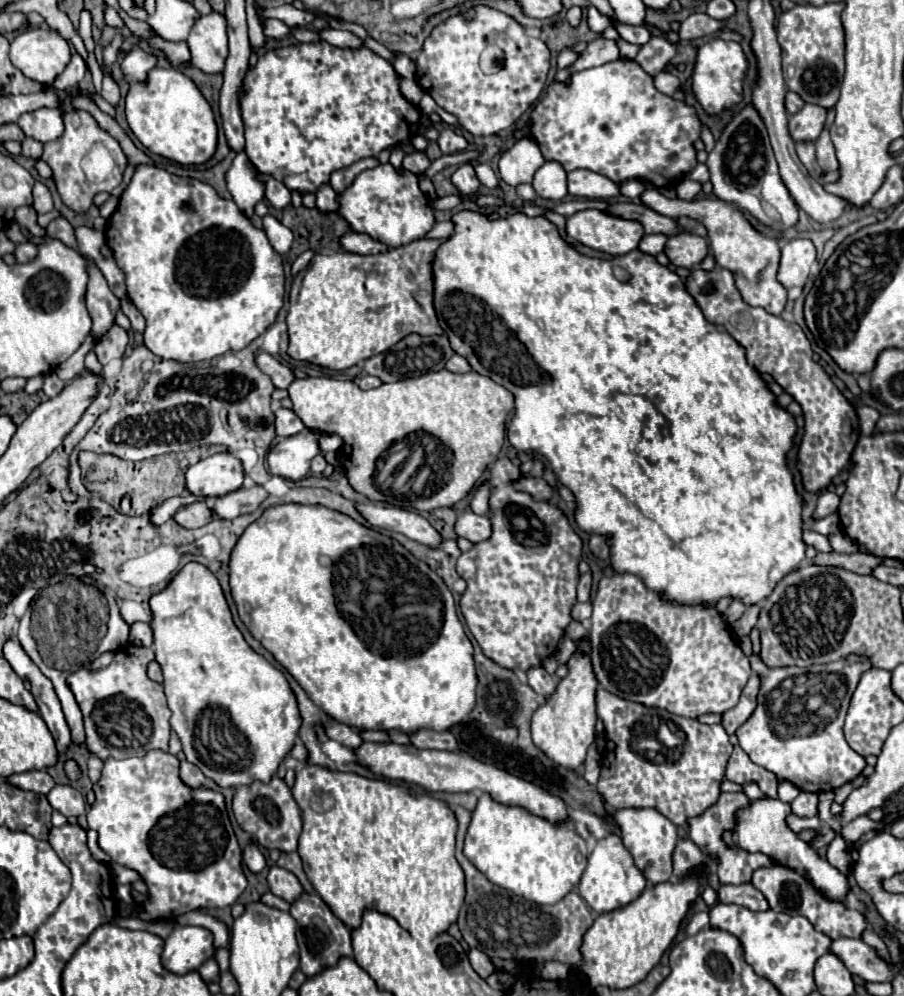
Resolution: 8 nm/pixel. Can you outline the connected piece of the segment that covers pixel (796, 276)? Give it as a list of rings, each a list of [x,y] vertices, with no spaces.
[[[794,239],[782,247],[780,267],[778,267],[778,281],[786,287],[804,287],[808,281],[810,269],[816,261],[814,243],[808,239]]]

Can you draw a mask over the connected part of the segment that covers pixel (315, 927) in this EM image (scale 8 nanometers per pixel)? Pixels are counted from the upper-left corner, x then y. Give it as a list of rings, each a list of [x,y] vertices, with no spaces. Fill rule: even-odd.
[[[302,893],[298,901],[292,903],[290,915],[298,923],[296,939],[300,945],[300,971],[310,977],[316,975],[318,971],[332,967],[338,963],[342,955],[350,957],[352,955],[352,943],[350,943],[350,929],[328,909],[328,905],[316,895],[316,893]]]

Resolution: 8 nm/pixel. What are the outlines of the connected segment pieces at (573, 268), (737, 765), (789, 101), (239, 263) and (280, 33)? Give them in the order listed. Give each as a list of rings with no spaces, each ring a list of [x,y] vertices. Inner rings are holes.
[[[462,211],[462,213],[456,213],[452,217],[452,221],[456,223],[456,231],[454,235],[450,235],[450,239],[446,243],[440,245],[440,249],[436,251],[436,259],[434,259],[434,307],[436,307],[436,313],[438,313],[438,321],[440,321],[440,327],[444,329],[444,333],[448,335],[450,339],[450,345],[454,347],[454,351],[462,357],[468,359],[468,363],[472,365],[472,369],[480,375],[486,375],[490,377],[494,383],[506,387],[512,395],[514,395],[514,417],[508,425],[508,439],[510,443],[518,449],[518,451],[534,451],[538,455],[542,455],[552,471],[556,473],[558,481],[568,487],[572,493],[574,493],[574,499],[576,499],[576,511],[574,511],[574,521],[578,525],[580,531],[586,531],[586,533],[596,533],[596,535],[602,535],[606,537],[606,543],[610,547],[610,563],[612,563],[612,569],[616,573],[632,573],[636,577],[642,579],[642,583],[656,591],[662,601],[668,601],[668,603],[676,603],[676,605],[706,605],[706,607],[714,607],[722,597],[730,597],[734,601],[740,601],[744,605],[756,605],[760,601],[764,601],[772,591],[774,587],[778,585],[778,581],[782,581],[788,573],[792,573],[798,563],[806,557],[806,543],[802,539],[802,495],[796,491],[796,485],[794,485],[794,475],[788,467],[788,453],[790,449],[794,447],[794,437],[796,437],[796,421],[794,421],[794,415],[790,411],[786,411],[784,407],[780,407],[776,403],[776,397],[774,393],[768,389],[766,381],[760,377],[760,373],[748,365],[746,361],[746,349],[740,347],[740,343],[726,331],[718,331],[716,325],[708,323],[704,313],[700,311],[700,307],[694,303],[692,295],[684,289],[684,281],[672,273],[668,267],[660,265],[652,255],[646,255],[638,249],[622,255],[622,257],[614,257],[612,261],[608,259],[598,259],[598,257],[586,257],[586,255],[580,255],[576,249],[572,249],[558,233],[558,229],[546,219],[546,217],[526,217],[522,213],[516,213],[516,215],[510,215],[508,219],[498,219],[498,221],[488,221],[488,217],[484,213],[474,213],[474,211]],[[614,267],[622,267],[630,273],[630,279],[624,283],[624,281],[618,281],[612,273]]]
[[[734,745],[734,753],[732,753],[730,761],[728,761],[726,779],[728,779],[728,781],[734,781],[734,783],[756,781],[756,783],[760,785],[760,789],[762,789],[768,797],[772,797],[772,799],[778,797],[778,795],[776,795],[776,783],[774,783],[776,775],[774,775],[774,773],[768,773],[766,769],[758,767],[756,763],[752,763],[750,757],[748,757],[738,745]]]
[[[786,93],[784,107],[786,107],[786,113],[788,113],[788,115],[794,115],[794,113],[798,113],[798,111],[804,107],[804,103],[802,103],[802,99],[798,99],[798,95]]]
[[[138,165],[132,181],[120,195],[120,203],[116,211],[110,217],[110,225],[106,229],[106,243],[114,253],[114,259],[118,267],[126,275],[126,297],[134,303],[134,307],[144,315],[146,319],[146,331],[144,331],[144,345],[158,357],[174,359],[180,363],[196,363],[214,359],[218,355],[224,355],[226,351],[238,351],[244,349],[248,343],[252,343],[256,337],[260,337],[276,319],[280,307],[284,305],[284,267],[282,257],[272,249],[266,233],[262,229],[256,229],[248,217],[244,217],[234,201],[222,199],[208,183],[188,179],[180,179],[178,175],[170,175],[166,169],[160,169],[156,165]]]
[[[264,19],[262,29],[264,29],[266,37],[274,37],[274,39],[282,39],[282,37],[290,35],[290,27],[278,19]]]

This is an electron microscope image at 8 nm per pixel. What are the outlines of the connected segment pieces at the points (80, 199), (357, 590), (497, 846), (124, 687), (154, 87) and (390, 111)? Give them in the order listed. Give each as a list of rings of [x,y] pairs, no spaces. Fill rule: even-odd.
[[[86,111],[64,113],[64,125],[66,125],[64,135],[62,135],[60,139],[56,139],[56,141],[44,145],[44,155],[42,155],[42,159],[44,159],[44,161],[52,167],[52,171],[54,171],[54,181],[56,181],[56,187],[58,187],[58,193],[60,193],[62,201],[64,201],[70,209],[74,209],[74,211],[88,211],[88,207],[92,205],[92,197],[94,197],[96,193],[100,193],[100,191],[110,193],[116,185],[120,185],[124,167],[126,167],[126,159],[124,159],[124,153],[122,153],[122,149],[118,147],[118,143],[116,143],[110,135],[106,135],[106,131],[102,131],[102,129],[98,127],[98,123],[94,121],[94,117],[92,117],[90,113],[86,113]],[[96,143],[102,143],[102,145],[112,153],[114,163],[116,163],[116,167],[114,167],[112,175],[106,179],[106,183],[104,183],[104,181],[102,181],[102,183],[90,183],[88,177],[86,177],[86,173],[84,173],[84,169],[80,167],[82,157],[84,157],[86,151],[88,151],[92,145],[96,145]]]
[[[276,505],[264,511],[264,515],[254,521],[238,539],[232,557],[230,557],[230,589],[238,607],[238,615],[242,623],[248,627],[254,639],[262,643],[266,651],[274,655],[274,659],[300,683],[300,687],[310,695],[310,699],[334,721],[346,723],[358,731],[380,729],[380,731],[400,731],[404,735],[412,735],[420,729],[432,731],[448,731],[452,725],[464,721],[464,717],[476,705],[476,667],[472,659],[472,643],[464,633],[462,623],[458,621],[454,597],[444,581],[420,559],[416,559],[408,549],[404,549],[398,541],[380,535],[374,529],[368,529],[348,515],[338,511],[330,511],[328,507],[318,505]]]
[[[482,793],[478,797],[478,805],[472,813],[472,821],[466,833],[464,843],[464,855],[470,859],[470,863],[486,875],[486,879],[506,891],[512,891],[514,895],[520,895],[528,901],[552,905],[558,903],[564,895],[574,891],[574,887],[580,883],[580,877],[586,869],[588,859],[588,845],[584,837],[576,831],[574,821],[570,823],[546,823],[546,819],[538,819],[536,815],[530,815],[526,809],[520,807],[506,807],[502,803],[496,803],[490,799],[490,795]]]
[[[128,645],[128,649],[116,651],[116,657],[108,667],[80,667],[68,675],[66,683],[84,713],[86,747],[100,759],[108,759],[110,755],[114,759],[138,757],[150,749],[168,751],[170,709],[162,685],[150,681],[146,675],[146,665],[152,659],[152,649]]]
[[[154,67],[146,83],[130,85],[126,95],[126,119],[138,141],[152,153],[182,165],[206,163],[216,151],[216,121],[208,101],[190,77],[178,69]]]
[[[316,41],[316,43],[296,43],[296,45],[288,45],[288,47],[278,47],[272,51],[266,51],[264,55],[258,57],[258,63],[254,67],[248,67],[246,77],[242,81],[240,87],[240,113],[242,113],[242,121],[246,127],[246,155],[248,159],[264,173],[270,175],[278,181],[282,181],[290,191],[298,191],[300,195],[304,193],[316,193],[320,185],[330,181],[332,171],[350,167],[352,163],[356,163],[362,157],[376,157],[380,151],[384,149],[392,149],[396,145],[408,143],[412,141],[418,133],[420,133],[420,109],[416,105],[412,105],[402,93],[400,93],[400,75],[394,71],[392,63],[382,59],[380,55],[372,53],[366,47],[358,47],[358,49],[340,49],[334,47],[326,41]]]

